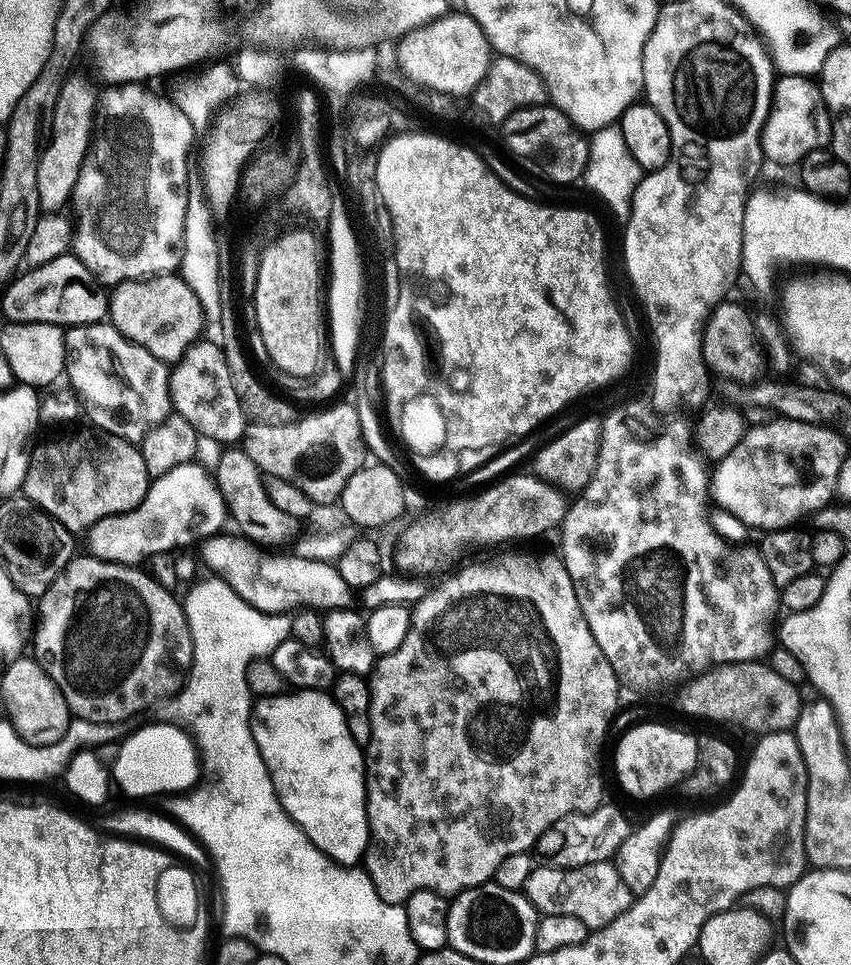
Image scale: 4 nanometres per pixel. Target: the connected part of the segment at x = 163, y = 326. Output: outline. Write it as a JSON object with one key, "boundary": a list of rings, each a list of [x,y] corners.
{"boundary":[[[176,274],[124,280],[115,285],[110,292],[110,323],[126,339],[165,362],[180,360],[189,344],[197,343],[201,339],[200,331],[206,328],[204,311],[194,292]]]}

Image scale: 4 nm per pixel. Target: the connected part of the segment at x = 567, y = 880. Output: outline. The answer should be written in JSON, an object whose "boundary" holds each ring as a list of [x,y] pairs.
{"boundary":[[[606,860],[577,868],[533,867],[522,891],[540,916],[571,914],[573,918],[586,922],[590,930],[604,928],[614,922],[614,918],[625,912],[634,899],[634,894],[622,882],[615,863]]]}

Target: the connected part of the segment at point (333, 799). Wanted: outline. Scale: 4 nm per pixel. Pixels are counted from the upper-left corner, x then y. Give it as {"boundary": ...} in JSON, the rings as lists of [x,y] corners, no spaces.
{"boundary":[[[324,690],[260,698],[252,709],[252,737],[266,762],[280,805],[317,850],[337,864],[356,866],[368,848],[364,748],[354,742],[342,710]]]}

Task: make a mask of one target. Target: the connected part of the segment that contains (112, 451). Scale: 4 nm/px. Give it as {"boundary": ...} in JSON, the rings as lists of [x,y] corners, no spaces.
{"boundary":[[[80,428],[77,432],[56,436],[45,444],[37,443],[28,458],[23,495],[29,496],[36,505],[74,534],[83,533],[102,518],[117,516],[120,512],[137,508],[148,492],[150,477],[139,447],[131,439],[121,436],[115,436],[112,432],[99,432],[96,428]]]}

